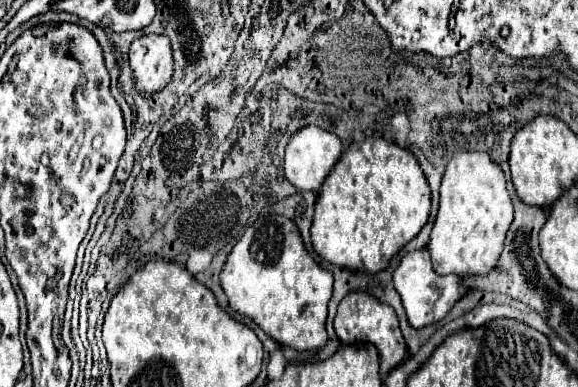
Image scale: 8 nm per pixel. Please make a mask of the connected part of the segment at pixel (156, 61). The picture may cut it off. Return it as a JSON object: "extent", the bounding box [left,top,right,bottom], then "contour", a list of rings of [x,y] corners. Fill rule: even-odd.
{"extent":[129,34,173,95],"contour":[[[149,34],[135,39],[129,47],[129,67],[135,87],[145,95],[161,91],[173,77],[173,49],[168,36]]]}

